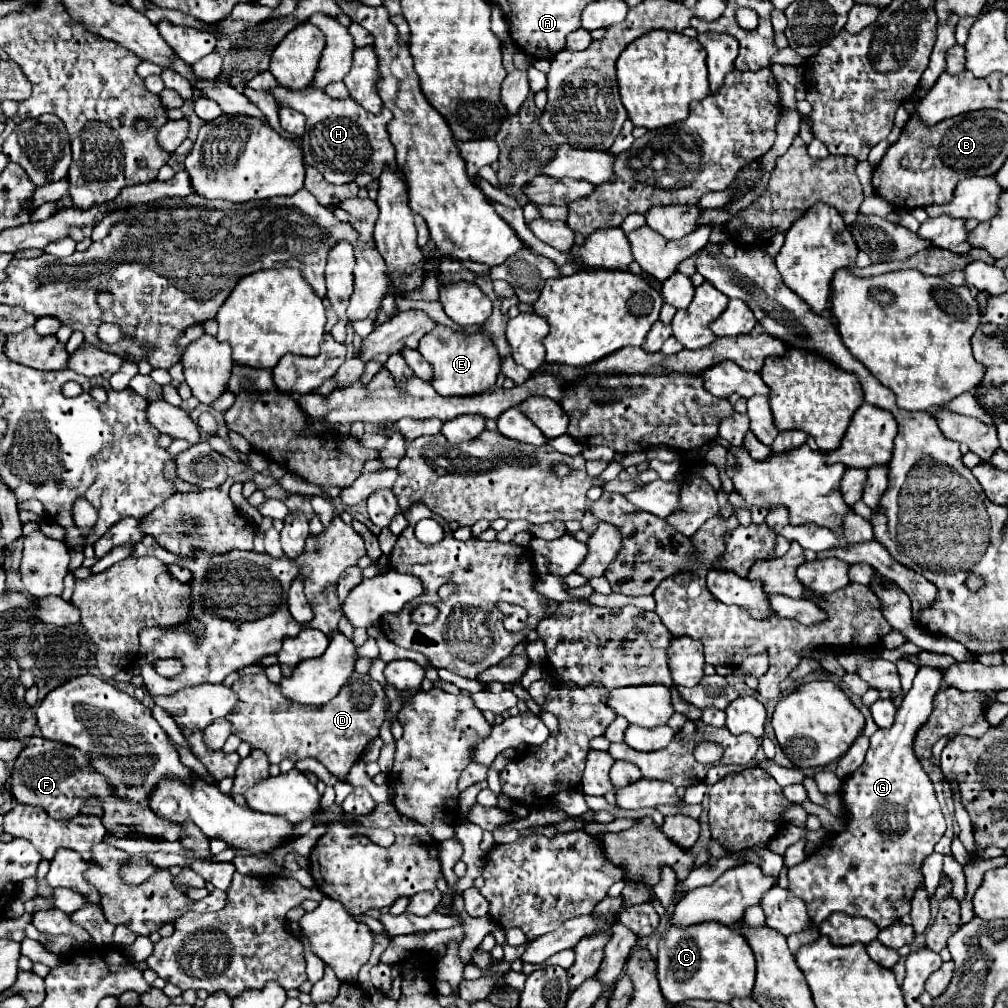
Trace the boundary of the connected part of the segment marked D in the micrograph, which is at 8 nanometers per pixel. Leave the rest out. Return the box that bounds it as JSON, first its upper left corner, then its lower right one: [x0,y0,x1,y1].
[227,674,385,780]

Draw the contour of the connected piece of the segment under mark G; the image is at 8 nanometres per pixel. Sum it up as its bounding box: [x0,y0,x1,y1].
[789,666,945,928]

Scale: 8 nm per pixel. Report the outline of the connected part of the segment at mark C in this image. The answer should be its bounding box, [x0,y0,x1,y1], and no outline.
[657,924,755,1004]

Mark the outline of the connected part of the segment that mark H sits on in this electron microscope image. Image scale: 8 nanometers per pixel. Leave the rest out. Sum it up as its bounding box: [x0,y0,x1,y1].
[269,86,395,184]

